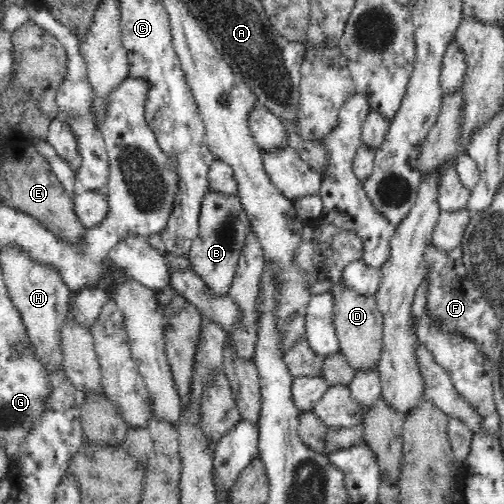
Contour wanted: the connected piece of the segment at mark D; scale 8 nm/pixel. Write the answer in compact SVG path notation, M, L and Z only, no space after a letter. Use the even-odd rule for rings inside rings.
M342 281L329 290L333 298L333 325L340 343L340 352L354 370L378 367L382 352L383 318L374 296L362 296L346 287Z

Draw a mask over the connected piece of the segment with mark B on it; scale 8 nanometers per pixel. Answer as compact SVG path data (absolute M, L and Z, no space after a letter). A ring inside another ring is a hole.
M212 190L206 192L199 216L199 233L192 243L188 257L192 270L206 283L214 295L229 294L238 259L250 231L252 231L251 220L237 195L227 196Z

